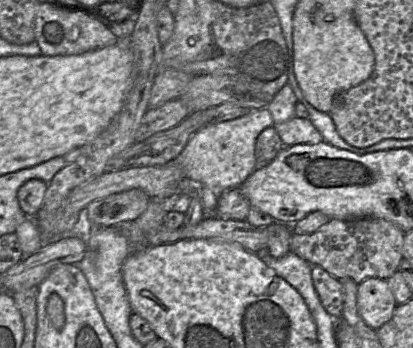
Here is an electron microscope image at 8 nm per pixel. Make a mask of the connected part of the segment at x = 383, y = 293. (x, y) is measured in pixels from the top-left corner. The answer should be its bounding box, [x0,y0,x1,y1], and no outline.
[357,277,397,330]

